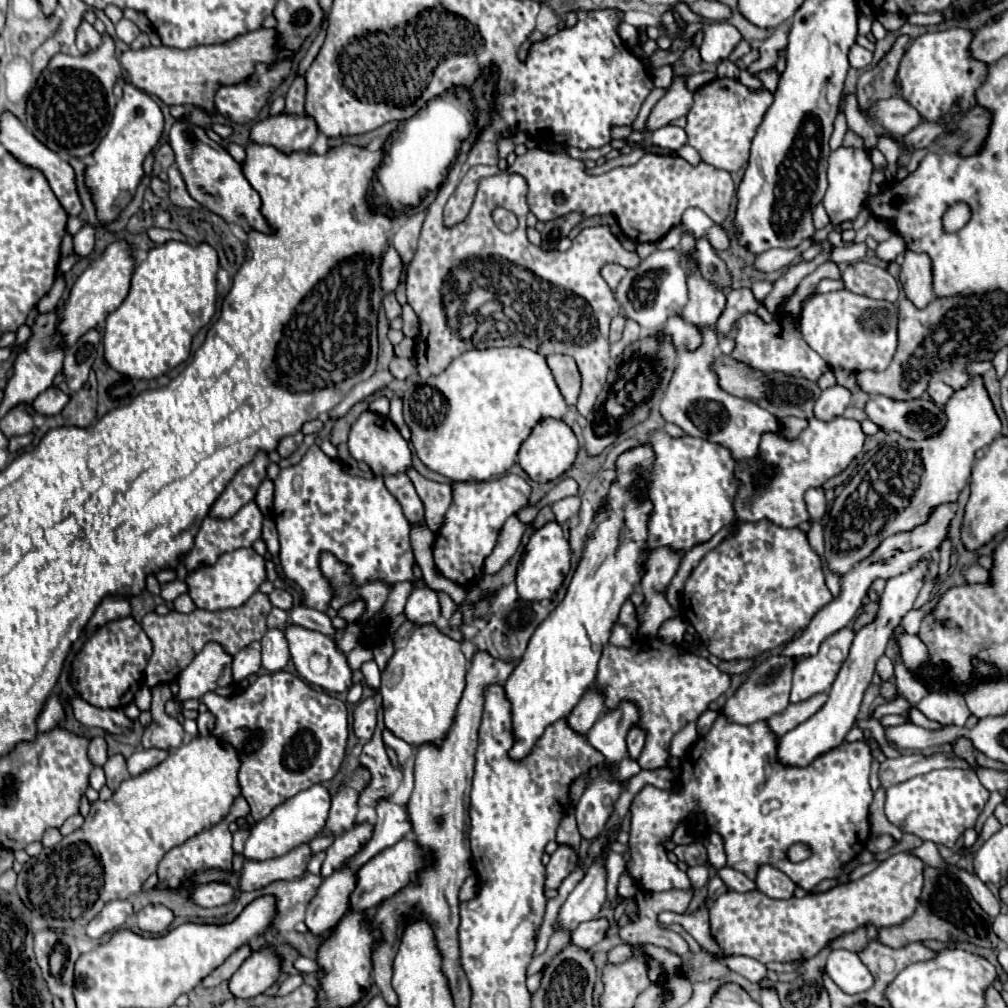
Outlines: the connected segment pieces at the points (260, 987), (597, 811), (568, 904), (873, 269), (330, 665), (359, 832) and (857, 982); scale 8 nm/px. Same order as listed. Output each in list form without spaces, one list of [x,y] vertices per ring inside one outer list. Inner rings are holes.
[[[273,950],[253,952],[229,978],[229,992],[235,998],[253,998],[267,992],[279,978],[279,962]]]
[[[595,778],[575,806],[575,818],[581,838],[591,840],[603,832],[613,804],[617,802],[619,794],[623,792],[623,784],[617,780],[599,780]]]
[[[601,854],[599,860],[595,860],[595,864],[587,868],[585,878],[575,886],[575,890],[561,904],[553,932],[557,930],[573,932],[581,922],[587,922],[599,916],[599,910],[607,900],[603,856],[605,854]]]
[[[869,262],[849,264],[843,270],[841,280],[847,290],[867,296],[867,298],[895,302],[899,296],[897,280],[885,268],[869,264]]]
[[[293,624],[287,626],[285,636],[289,640],[289,650],[301,678],[305,678],[311,684],[321,686],[327,692],[345,692],[351,688],[353,670],[347,664],[347,656],[335,646],[335,642],[329,636],[323,636],[321,632],[311,632],[307,628],[299,628]]]
[[[357,822],[353,828],[339,834],[335,842],[327,848],[327,858],[321,866],[321,876],[327,878],[335,870],[343,868],[343,864],[347,864],[347,860],[351,860],[363,848],[363,844],[367,844],[371,834],[373,834],[373,824],[369,822]]]
[[[831,950],[827,958],[827,974],[845,994],[859,994],[873,986],[873,974],[855,952]]]

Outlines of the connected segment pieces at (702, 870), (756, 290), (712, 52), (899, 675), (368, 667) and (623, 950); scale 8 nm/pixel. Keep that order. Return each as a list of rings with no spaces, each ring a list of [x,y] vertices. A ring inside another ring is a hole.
[[[693,866],[687,870],[687,876],[691,878],[691,886],[697,890],[701,886],[707,884],[709,876],[707,876],[707,866]]]
[[[757,281],[752,286],[752,292],[758,301],[763,301],[766,295],[770,293],[773,288],[774,282]]]
[[[713,22],[707,24],[703,30],[703,44],[699,48],[701,58],[705,62],[717,62],[727,58],[733,48],[739,44],[741,34],[729,22]]]
[[[897,658],[897,664],[895,664],[895,678],[897,678],[897,688],[899,688],[899,692],[901,692],[911,704],[917,704],[917,702],[923,698],[923,694],[927,694],[927,688],[925,688],[921,682],[913,680],[913,676],[905,670],[901,658]]]
[[[369,660],[361,666],[361,672],[363,672],[363,678],[365,678],[365,684],[375,690],[375,698],[379,698],[379,706],[381,706],[381,696],[379,696],[379,668],[375,664],[375,660]]]
[[[623,943],[608,952],[608,961],[613,964],[618,964],[628,960],[631,954],[632,948],[629,945]]]

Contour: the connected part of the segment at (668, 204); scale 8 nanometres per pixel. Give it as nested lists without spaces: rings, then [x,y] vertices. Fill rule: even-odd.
[[[529,148],[523,156],[517,156],[509,172],[525,176],[529,184],[527,204],[537,220],[549,222],[571,212],[579,212],[583,218],[613,214],[623,234],[633,242],[661,240],[681,220],[681,214],[689,206],[697,206],[711,220],[723,222],[729,216],[735,196],[735,184],[727,170],[703,162],[693,168],[679,156],[663,154],[645,154],[633,166],[613,168],[601,176],[591,176],[581,160],[573,160],[561,152],[549,154],[541,148]]]

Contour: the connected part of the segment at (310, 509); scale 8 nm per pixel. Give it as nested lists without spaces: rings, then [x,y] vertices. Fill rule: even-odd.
[[[317,444],[307,450],[299,464],[279,472],[275,480],[275,524],[281,542],[279,558],[283,574],[287,580],[299,586],[305,606],[309,608],[325,612],[331,600],[331,588],[319,570],[319,554],[323,550],[335,554],[339,560],[351,566],[355,584],[365,584],[369,580],[387,580],[389,584],[413,580],[415,556],[409,540],[409,524],[399,508],[399,502],[387,492],[383,478],[357,478],[347,474],[345,468],[337,460],[327,458]]]

